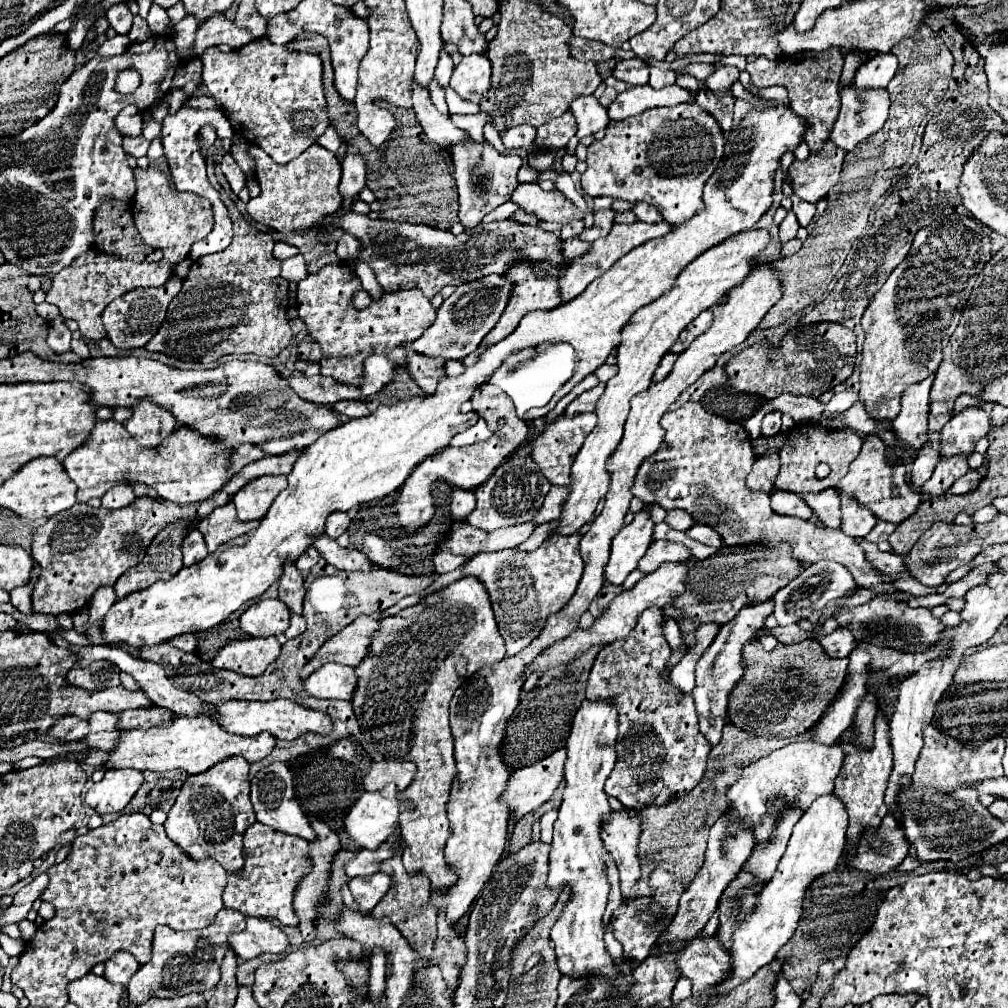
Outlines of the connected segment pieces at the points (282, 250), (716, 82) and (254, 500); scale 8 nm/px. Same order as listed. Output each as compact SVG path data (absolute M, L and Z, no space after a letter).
M275 243L275 249L273 249L273 255L277 259L281 259L281 261L285 261L285 259L297 255L297 253L299 253L299 249L293 247L293 245L289 245L289 243Z
M723 65L709 79L705 79L701 83L701 89L711 89L711 91L717 91L717 93L723 93L737 79L739 79L739 69L737 67L731 67L731 65Z
M281 475L249 481L231 499L231 503L237 509L237 519L241 521L261 519L265 511L271 507L273 499L279 495L281 487L285 487L285 477Z

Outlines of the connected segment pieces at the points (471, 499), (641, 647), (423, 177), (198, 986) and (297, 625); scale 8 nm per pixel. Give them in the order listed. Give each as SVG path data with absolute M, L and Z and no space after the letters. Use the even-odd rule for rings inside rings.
M455 489L451 495L451 517L457 519L467 519L467 515L471 515L471 511L475 509L475 495L473 491L465 491L465 489Z
M645 609L625 639L599 651L587 681L587 699L613 697L619 709L617 763L605 783L605 793L627 807L665 803L669 797L689 793L705 773L711 747L697 727L693 697L683 697L661 681L661 671L671 655L671 647L661 635L661 621L661 609Z
M301 31L293 39L293 49L315 53L323 61L323 87L327 99L327 113L331 119L331 127L339 133L345 145L357 147L359 155L367 165L367 187L375 193L377 201L381 201L381 217L391 221L407 221L407 223L427 223L441 229L451 229L457 223L457 187L453 177L453 163L449 151L437 147L437 143L429 143L427 135L421 131L413 109L395 109L395 139L387 139L379 149L367 141L357 129L357 109L353 103L343 101L333 87L333 69L329 59L327 39L319 33ZM395 191L399 195L397 207L387 205L387 193Z
M221 909L211 925L197 931L173 931L171 927L159 925L153 933L151 961L139 965L127 983L129 1001L133 1005L145 1003L151 997L181 997L187 993L205 993L219 981L219 965L225 957L229 943L227 935L241 931L245 917L233 909Z
M291 613L291 621L289 621L289 629L285 631L285 637L291 639L291 637L297 637L305 631L305 619L301 615L295 615Z

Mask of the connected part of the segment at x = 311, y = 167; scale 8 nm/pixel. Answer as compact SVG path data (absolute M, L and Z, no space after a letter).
M247 143L247 149L249 155L255 159L255 179L261 187L261 195L257 199L249 199L247 203L249 217L257 223L285 233L321 231L321 227L317 227L319 221L341 207L341 195L337 191L341 165L335 153L313 143L297 159L289 161L287 165L279 165L265 151L261 151L261 147Z

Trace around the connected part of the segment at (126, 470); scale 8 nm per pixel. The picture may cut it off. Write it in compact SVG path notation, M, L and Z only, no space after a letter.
M113 419L97 421L89 439L65 457L63 467L75 481L81 503L91 497L103 497L105 491L119 483L145 483L153 487L161 499L187 505L215 495L235 475L233 451L219 437L207 437L181 425L169 433L161 445L147 449L135 443L127 431L121 431L121 423Z

